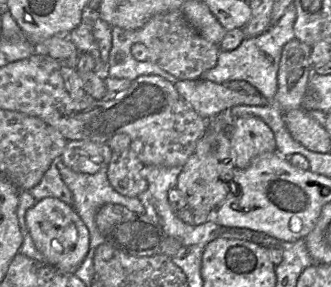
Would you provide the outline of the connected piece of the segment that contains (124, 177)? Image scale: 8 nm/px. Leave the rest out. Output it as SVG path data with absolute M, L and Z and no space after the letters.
M130 148L113 151L107 166L108 181L118 193L138 197L148 187L143 168L144 164Z

